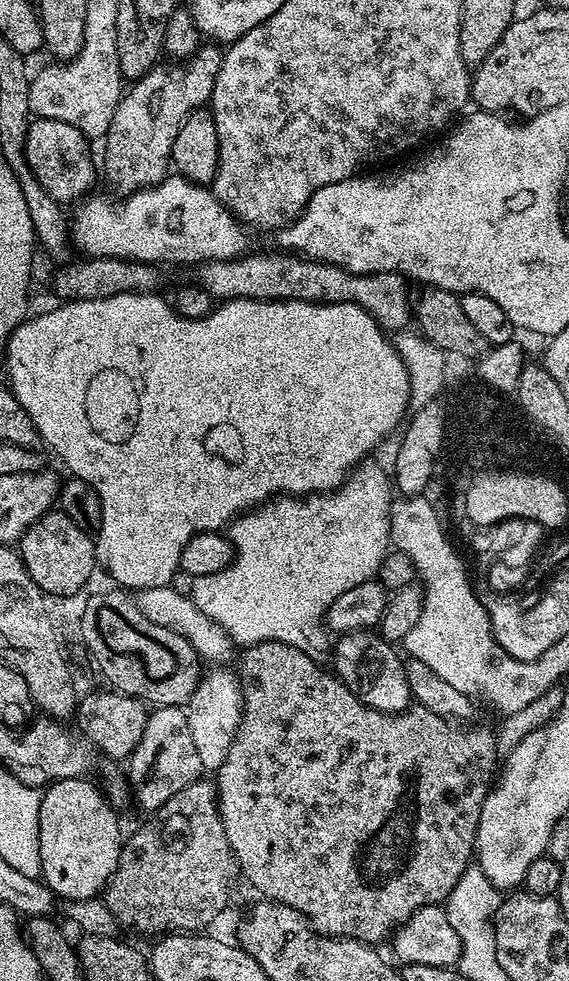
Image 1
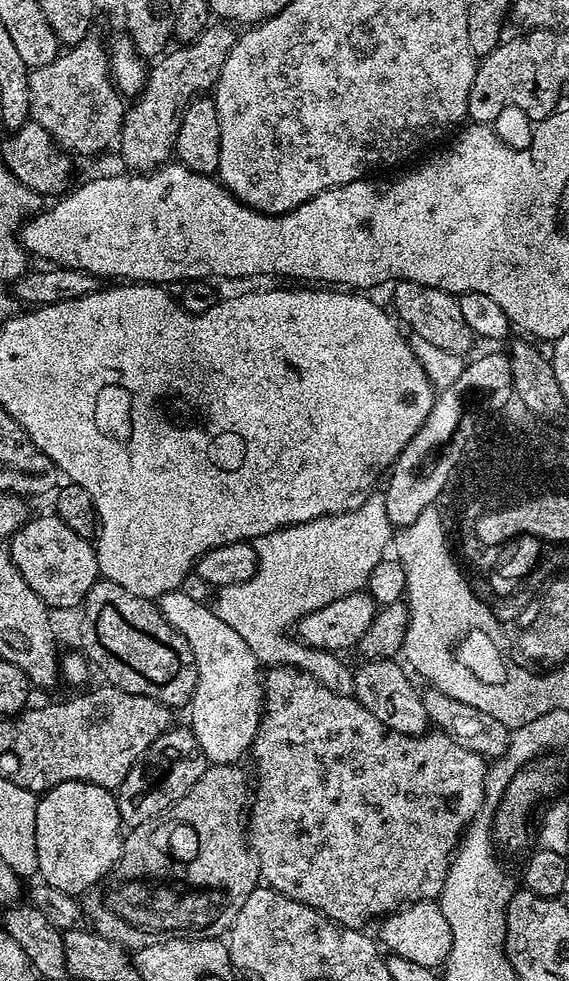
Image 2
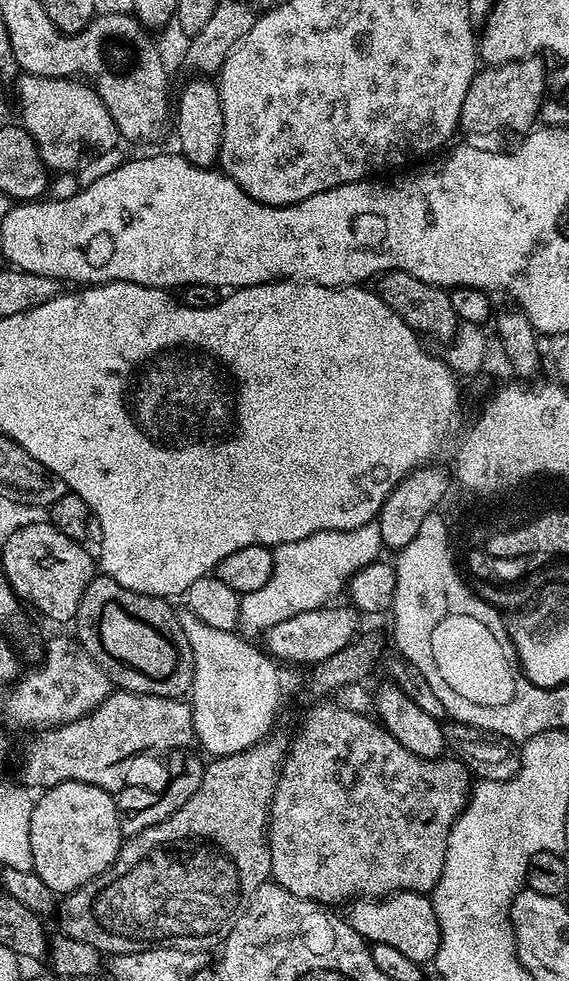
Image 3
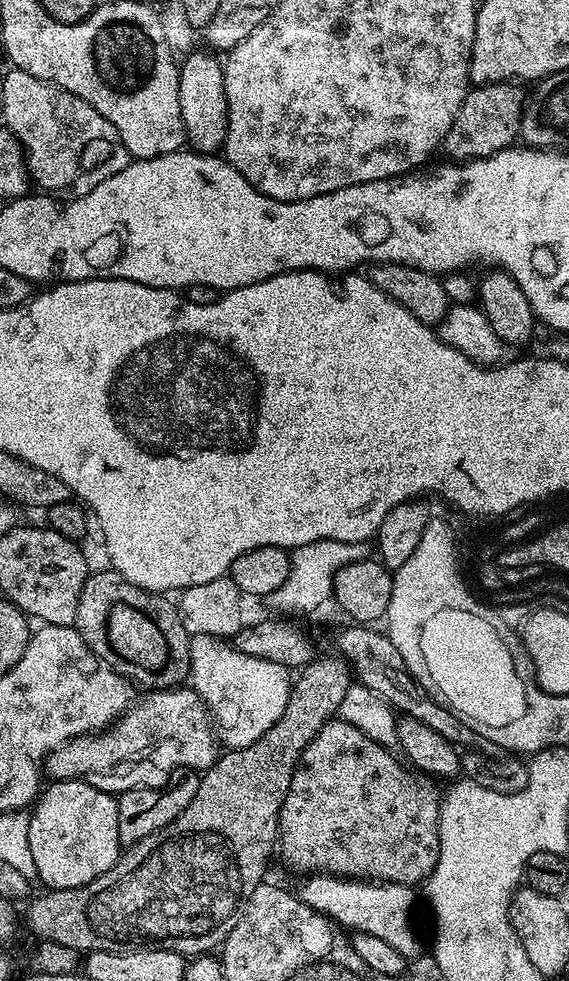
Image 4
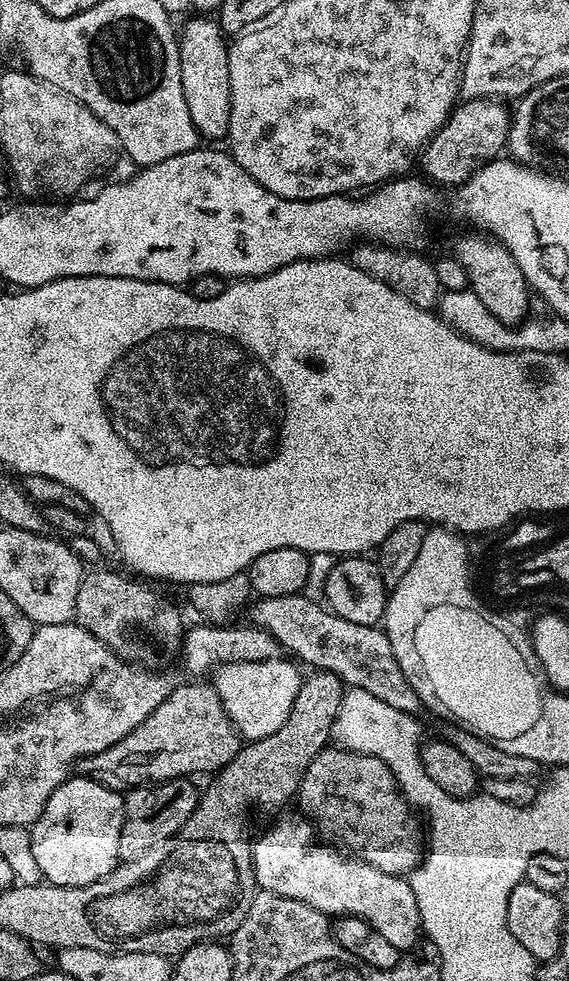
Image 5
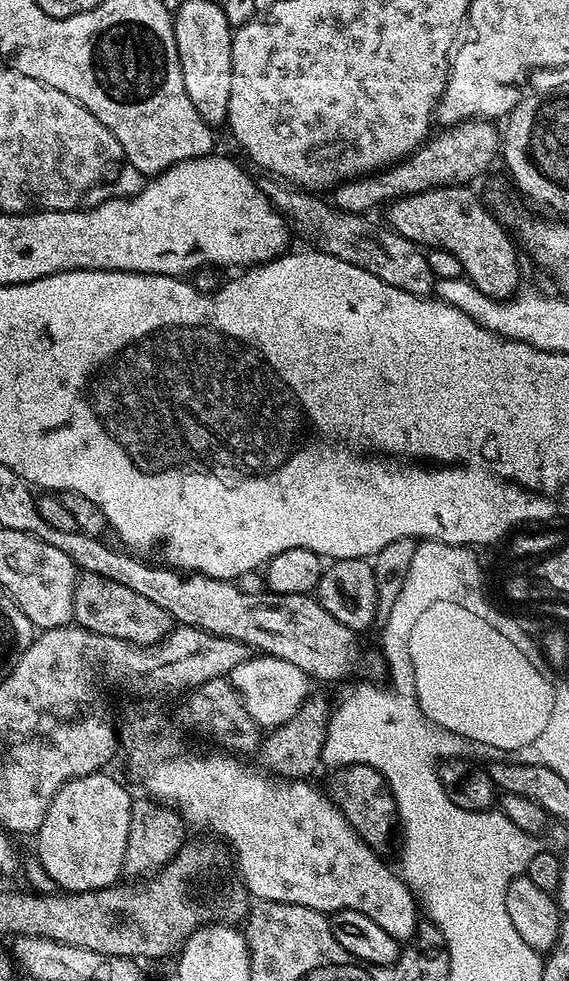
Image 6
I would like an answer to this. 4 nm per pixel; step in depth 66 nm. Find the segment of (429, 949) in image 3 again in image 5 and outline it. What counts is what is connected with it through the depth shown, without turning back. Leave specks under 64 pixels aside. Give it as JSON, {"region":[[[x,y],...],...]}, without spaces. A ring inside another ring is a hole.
{"region":[[[295,815],[282,817],[273,828],[251,841],[257,885],[270,894],[306,902],[306,906],[314,906],[314,910],[329,918],[362,918],[401,954],[411,953],[421,943],[422,929],[418,898],[414,898],[414,890],[407,879],[386,874],[381,868],[370,866],[351,854],[341,855],[335,847],[312,844],[313,825],[303,815]]]}

